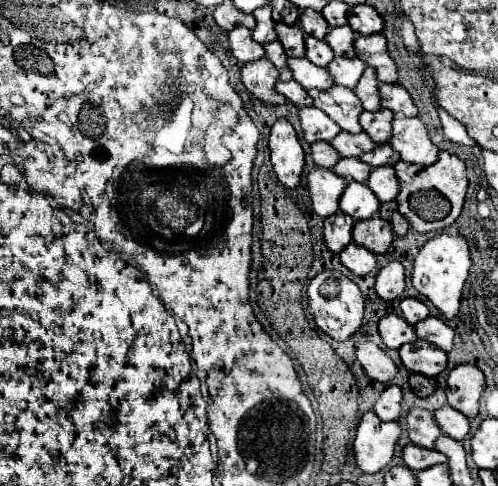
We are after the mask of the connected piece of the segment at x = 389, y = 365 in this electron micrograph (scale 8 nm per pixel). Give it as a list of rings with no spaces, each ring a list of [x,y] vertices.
[[[359,343],[355,349],[355,357],[365,373],[379,383],[391,381],[391,377],[397,373],[397,365],[375,343]]]

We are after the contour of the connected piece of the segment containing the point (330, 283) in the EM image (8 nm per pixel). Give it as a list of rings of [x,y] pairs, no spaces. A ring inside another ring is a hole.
[[[331,271],[315,275],[307,287],[307,297],[309,297],[309,313],[313,315],[317,327],[331,339],[345,341],[361,327],[365,313],[365,297],[359,291],[359,287],[345,275],[333,277]]]

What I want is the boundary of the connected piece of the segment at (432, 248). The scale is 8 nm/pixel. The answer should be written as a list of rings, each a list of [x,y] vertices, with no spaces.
[[[435,235],[431,237],[417,253],[415,261],[413,261],[413,271],[411,271],[411,283],[413,287],[427,297],[447,319],[453,319],[459,315],[459,305],[461,305],[461,293],[463,293],[463,285],[465,279],[469,275],[469,267],[471,267],[471,257],[469,257],[469,245],[465,241],[465,237],[457,235]]]

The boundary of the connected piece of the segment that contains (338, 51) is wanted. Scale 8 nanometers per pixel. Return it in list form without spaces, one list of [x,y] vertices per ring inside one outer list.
[[[343,25],[343,27],[333,27],[327,31],[327,43],[329,47],[333,49],[335,55],[341,55],[341,57],[355,57],[355,49],[353,49],[353,41],[355,41],[355,31],[349,29],[349,25]]]

